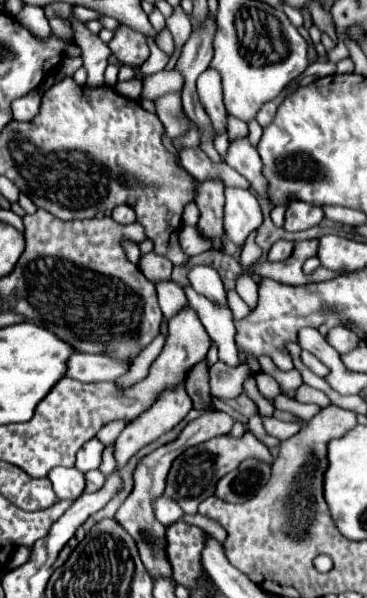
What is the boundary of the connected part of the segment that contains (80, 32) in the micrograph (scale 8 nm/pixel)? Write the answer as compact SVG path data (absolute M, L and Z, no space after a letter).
M69 16L73 26L73 38L83 54L83 66L87 68L86 85L95 88L104 84L104 73L108 66L111 50L97 34L91 34L83 22L75 16Z

